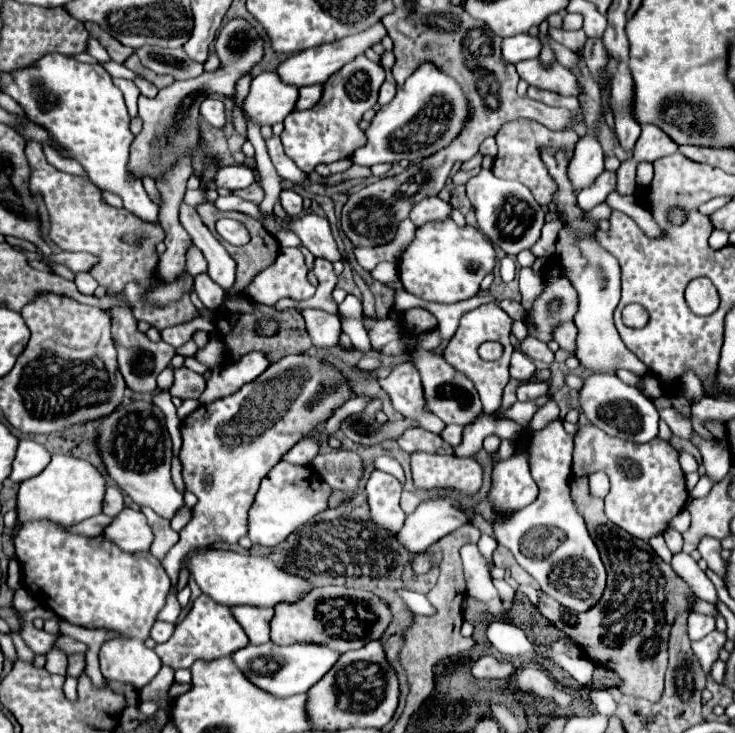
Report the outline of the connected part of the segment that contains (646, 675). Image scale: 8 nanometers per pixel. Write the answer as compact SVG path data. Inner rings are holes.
M574 478L570 492L594 544L600 550L604 566L608 568L608 586L604 600L584 614L570 612L556 604L556 600L550 600L550 596L542 596L538 610L574 644L578 644L594 664L614 670L624 680L622 694L658 702L664 692L664 672L668 664L668 624L672 624L672 616L676 616L680 608L690 610L686 596L692 594L692 590L648 542L628 536L628 532L606 518L602 510L604 502L588 494L588 478Z

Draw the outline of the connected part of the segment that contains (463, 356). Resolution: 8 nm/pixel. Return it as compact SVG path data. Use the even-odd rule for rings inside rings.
M488 302L488 304L482 304L470 312L466 312L462 318L460 318L460 326L456 330L456 334L452 336L450 344L444 348L444 358L446 362L456 368L458 372L466 374L478 394L480 394L480 400L482 402L484 413L490 414L497 411L501 405L502 392L504 392L504 386L508 384L510 380L510 374L508 374L508 366L510 366L510 356L512 356L512 344L510 344L510 326L512 326L512 318L496 304L496 302ZM486 340L496 340L504 346L504 354L500 360L496 362L484 362L480 356L478 356L478 346Z

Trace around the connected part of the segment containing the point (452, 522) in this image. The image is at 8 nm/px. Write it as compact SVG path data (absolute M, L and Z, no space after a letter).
M446 500L422 502L412 514L406 516L402 530L396 534L396 542L408 550L410 556L418 556L436 540L460 528L464 522L466 518L462 512L452 508L452 504Z

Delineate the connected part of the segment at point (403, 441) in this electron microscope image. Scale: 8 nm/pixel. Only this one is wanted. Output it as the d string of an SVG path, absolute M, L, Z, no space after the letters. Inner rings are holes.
M418 426L404 430L400 440L396 440L398 446L406 452L414 450L428 450L428 452L452 452L452 446L446 444L438 434L432 434L428 430L422 430Z

